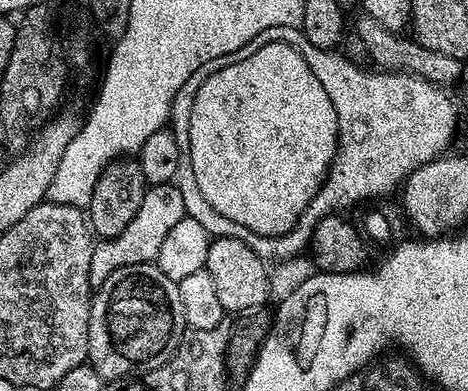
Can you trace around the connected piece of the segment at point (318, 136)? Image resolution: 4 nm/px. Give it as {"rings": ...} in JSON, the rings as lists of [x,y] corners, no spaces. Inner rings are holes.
{"rings":[[[271,39],[267,45],[261,45],[257,46],[259,49],[255,53],[247,52],[226,63],[231,65],[223,64],[218,67],[223,69],[216,70],[211,77],[208,75],[202,77],[202,86],[196,91],[190,112],[188,143],[192,159],[192,175],[196,175],[196,187],[200,187],[200,195],[204,195],[204,199],[208,199],[208,203],[212,203],[212,207],[220,211],[220,215],[225,215],[232,223],[240,223],[240,227],[248,227],[248,231],[256,231],[256,235],[261,237],[279,237],[295,225],[304,207],[312,203],[316,191],[320,191],[320,187],[326,182],[330,165],[338,153],[338,120],[336,107],[332,107],[332,99],[328,99],[328,91],[324,91],[324,83],[320,83],[320,79],[312,75],[312,67],[308,67],[300,51],[277,39]]]}

